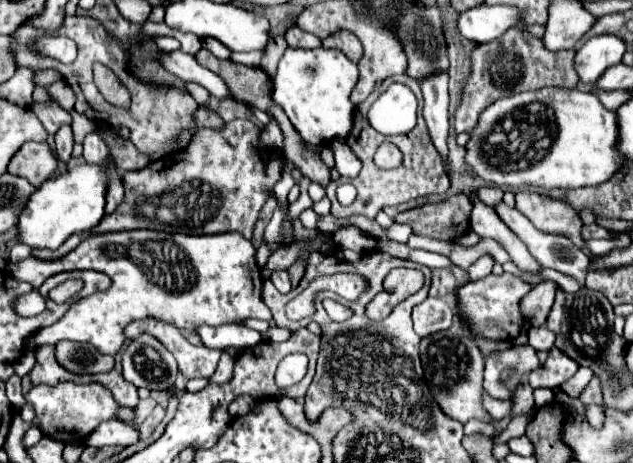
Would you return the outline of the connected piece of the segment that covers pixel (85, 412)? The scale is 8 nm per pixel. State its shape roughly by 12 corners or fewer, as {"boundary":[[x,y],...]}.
{"boundary":[[101,384],[33,386],[33,424],[63,444],[119,420]]}

